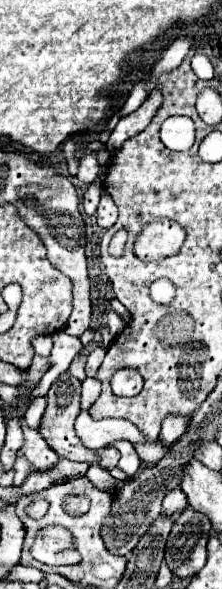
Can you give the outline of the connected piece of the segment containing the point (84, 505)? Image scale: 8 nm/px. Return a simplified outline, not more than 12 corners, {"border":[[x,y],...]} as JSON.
{"border":[[68,496],[68,514],[86,514],[90,500],[86,496]]}

